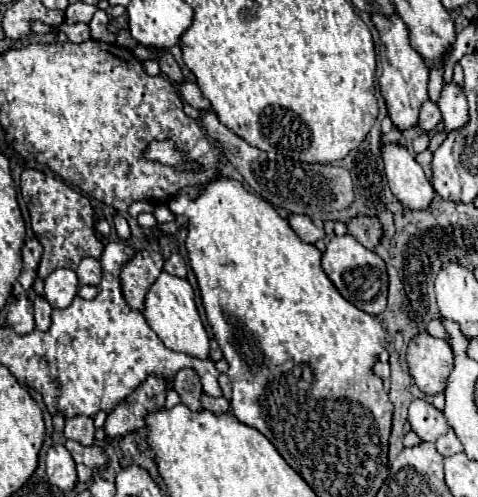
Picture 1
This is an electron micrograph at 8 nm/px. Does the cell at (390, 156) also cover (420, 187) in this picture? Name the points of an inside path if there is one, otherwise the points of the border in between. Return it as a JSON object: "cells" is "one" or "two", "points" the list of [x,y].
{"cells":"one","points":[[391,156]]}

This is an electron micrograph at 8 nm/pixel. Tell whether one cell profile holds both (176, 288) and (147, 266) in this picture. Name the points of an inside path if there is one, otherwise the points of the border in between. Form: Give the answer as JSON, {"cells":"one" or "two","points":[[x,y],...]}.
{"cells":"two","points":[[142,312],[144,310],[146,291],[148,291],[148,287],[156,281],[157,276],[163,270]]}

